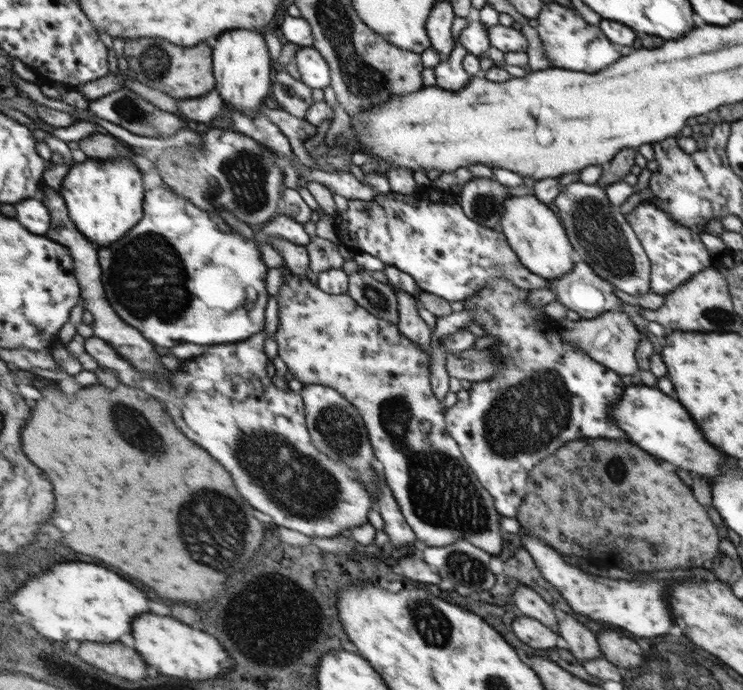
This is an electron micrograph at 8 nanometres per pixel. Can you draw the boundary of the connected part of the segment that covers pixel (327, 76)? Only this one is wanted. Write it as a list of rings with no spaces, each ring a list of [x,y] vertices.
[[[299,47],[293,56],[292,64],[297,66],[300,81],[309,88],[323,90],[331,84],[331,72],[327,60],[313,47]]]

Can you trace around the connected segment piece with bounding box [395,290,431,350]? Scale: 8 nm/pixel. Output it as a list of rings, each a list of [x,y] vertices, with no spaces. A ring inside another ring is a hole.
[[[397,290],[397,330],[407,339],[411,340],[421,350],[430,344],[431,330],[419,317],[416,306],[415,295],[409,292]]]

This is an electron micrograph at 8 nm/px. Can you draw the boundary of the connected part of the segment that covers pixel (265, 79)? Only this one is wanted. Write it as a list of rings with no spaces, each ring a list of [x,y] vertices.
[[[231,30],[229,34],[221,34],[221,38],[217,38],[217,44],[213,46],[213,74],[217,74],[217,92],[225,104],[229,104],[231,109],[235,109],[236,112],[243,115],[259,109],[259,106],[263,104],[263,98],[267,96],[269,84],[271,84],[269,82],[271,66],[267,66],[269,56],[267,56],[265,42],[259,33],[257,31],[249,32],[249,30]]]

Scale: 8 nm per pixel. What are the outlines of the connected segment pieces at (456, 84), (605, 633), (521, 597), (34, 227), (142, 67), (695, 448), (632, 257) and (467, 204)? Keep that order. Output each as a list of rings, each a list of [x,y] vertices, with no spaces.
[[[454,46],[449,57],[432,68],[435,86],[441,87],[443,90],[457,92],[470,81],[471,76],[462,67],[462,60],[465,55],[462,46]]]
[[[603,630],[597,633],[597,644],[601,655],[611,664],[621,668],[627,666],[637,666],[641,663],[641,648],[615,631]]]
[[[519,583],[510,595],[510,599],[512,599],[512,604],[520,610],[521,614],[537,619],[549,630],[557,632],[557,618],[555,618],[554,609],[533,589]]]
[[[35,197],[15,204],[17,220],[33,234],[45,236],[52,226],[52,214],[45,202]]]
[[[131,38],[125,42],[123,56],[128,62],[129,69],[135,72],[143,84],[157,88],[171,98],[195,98],[213,88],[211,76],[211,48],[203,42],[191,48],[173,46],[171,42],[159,38]]]
[[[643,384],[627,385],[619,401],[609,405],[609,416],[609,420],[613,418],[613,422],[623,430],[623,434],[627,434],[629,441],[640,447],[640,450],[645,450],[647,454],[653,454],[665,462],[671,462],[683,470],[695,472],[705,480],[719,474],[717,464],[725,462],[725,456],[703,440],[701,432],[691,422],[683,406],[661,394],[657,388],[649,388]]]
[[[575,181],[562,187],[552,202],[558,209],[557,214],[564,222],[569,242],[576,248],[579,259],[590,266],[601,280],[631,296],[643,296],[651,291],[651,263],[636,233],[628,221],[619,216],[619,207],[607,202],[602,188]]]
[[[471,177],[460,186],[458,197],[465,215],[485,228],[499,227],[503,200],[527,194],[524,187],[505,188],[495,179]]]

